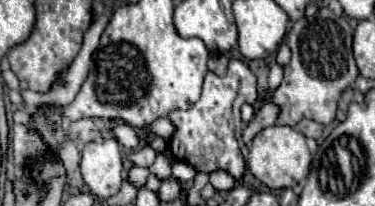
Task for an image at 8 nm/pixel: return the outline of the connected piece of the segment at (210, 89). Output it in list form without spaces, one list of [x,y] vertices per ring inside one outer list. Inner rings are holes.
[[[232,59],[224,75],[216,75],[212,71],[206,73],[202,95],[190,109],[186,111],[174,109],[168,115],[174,125],[174,135],[170,137],[166,147],[176,161],[184,161],[192,165],[196,171],[212,173],[212,171],[222,169],[230,173],[234,179],[242,179],[246,171],[246,161],[240,153],[240,145],[238,145],[238,139],[234,135],[234,125],[232,125],[232,103],[238,95],[240,79],[256,85],[254,75],[248,69],[248,65],[240,59]]]

